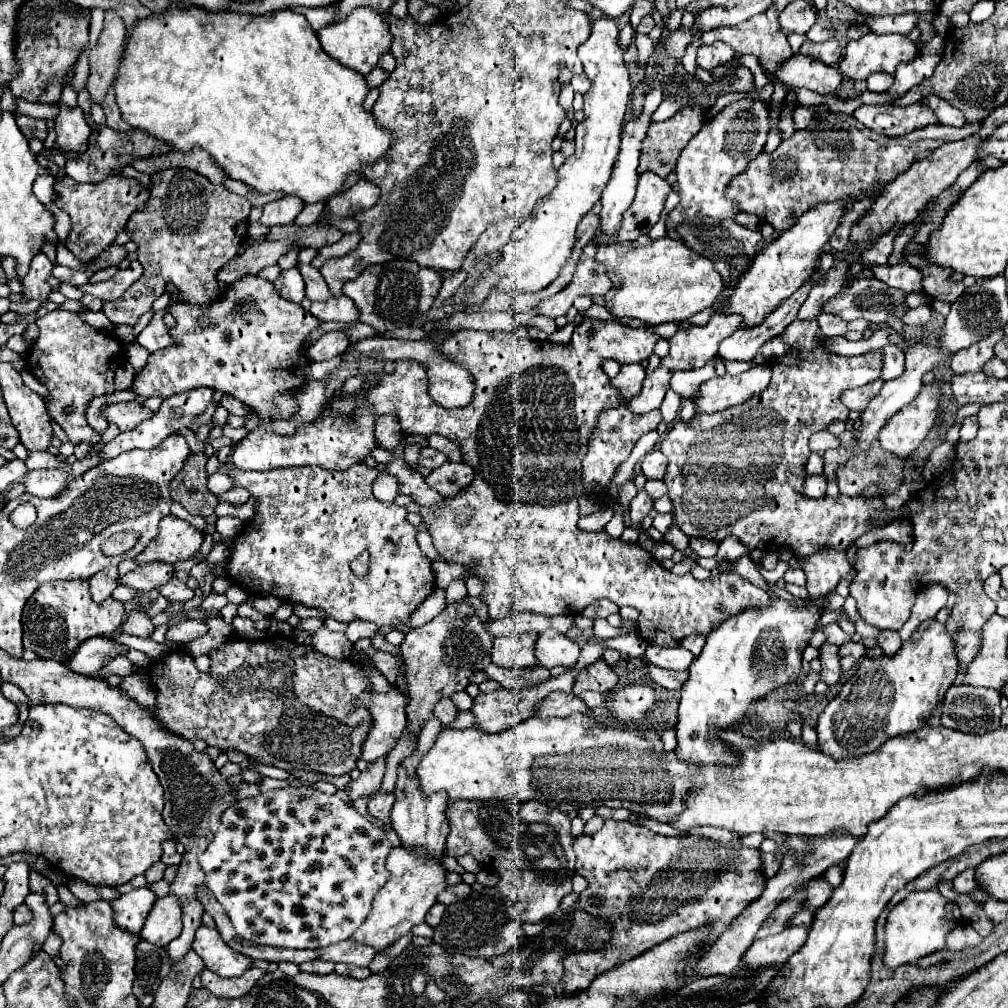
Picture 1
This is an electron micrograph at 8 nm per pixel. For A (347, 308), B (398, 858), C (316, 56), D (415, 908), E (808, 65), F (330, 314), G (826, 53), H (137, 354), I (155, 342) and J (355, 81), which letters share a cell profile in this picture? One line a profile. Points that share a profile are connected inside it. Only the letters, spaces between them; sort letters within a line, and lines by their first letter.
A F
B D
C J
E
G
H
I

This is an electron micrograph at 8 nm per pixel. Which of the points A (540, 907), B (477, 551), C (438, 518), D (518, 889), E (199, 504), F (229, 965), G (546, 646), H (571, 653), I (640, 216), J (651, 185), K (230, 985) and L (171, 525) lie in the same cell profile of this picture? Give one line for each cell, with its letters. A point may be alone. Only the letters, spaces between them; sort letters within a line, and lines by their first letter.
A D
B C
E
F
G H
I J
K
L

